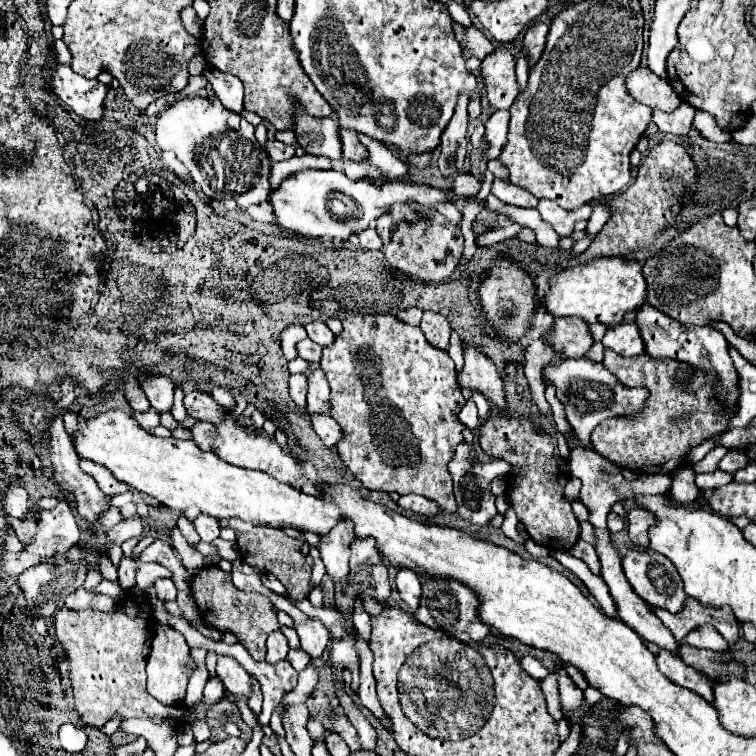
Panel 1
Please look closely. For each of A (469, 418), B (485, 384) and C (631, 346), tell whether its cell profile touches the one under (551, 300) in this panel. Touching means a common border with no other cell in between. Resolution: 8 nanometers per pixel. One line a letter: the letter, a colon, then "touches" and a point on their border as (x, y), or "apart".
A: apart
B: apart
C: touches (617, 324)

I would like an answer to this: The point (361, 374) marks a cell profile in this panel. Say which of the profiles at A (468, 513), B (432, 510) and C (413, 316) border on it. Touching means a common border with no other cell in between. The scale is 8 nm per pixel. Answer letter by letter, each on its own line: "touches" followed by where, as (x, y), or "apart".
A: touches (452, 478)
B: touches (424, 496)
C: touches (406, 322)

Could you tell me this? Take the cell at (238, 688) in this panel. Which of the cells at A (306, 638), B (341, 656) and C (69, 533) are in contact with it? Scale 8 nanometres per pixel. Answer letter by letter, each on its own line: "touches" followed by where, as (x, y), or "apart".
A: apart
B: apart
C: apart

